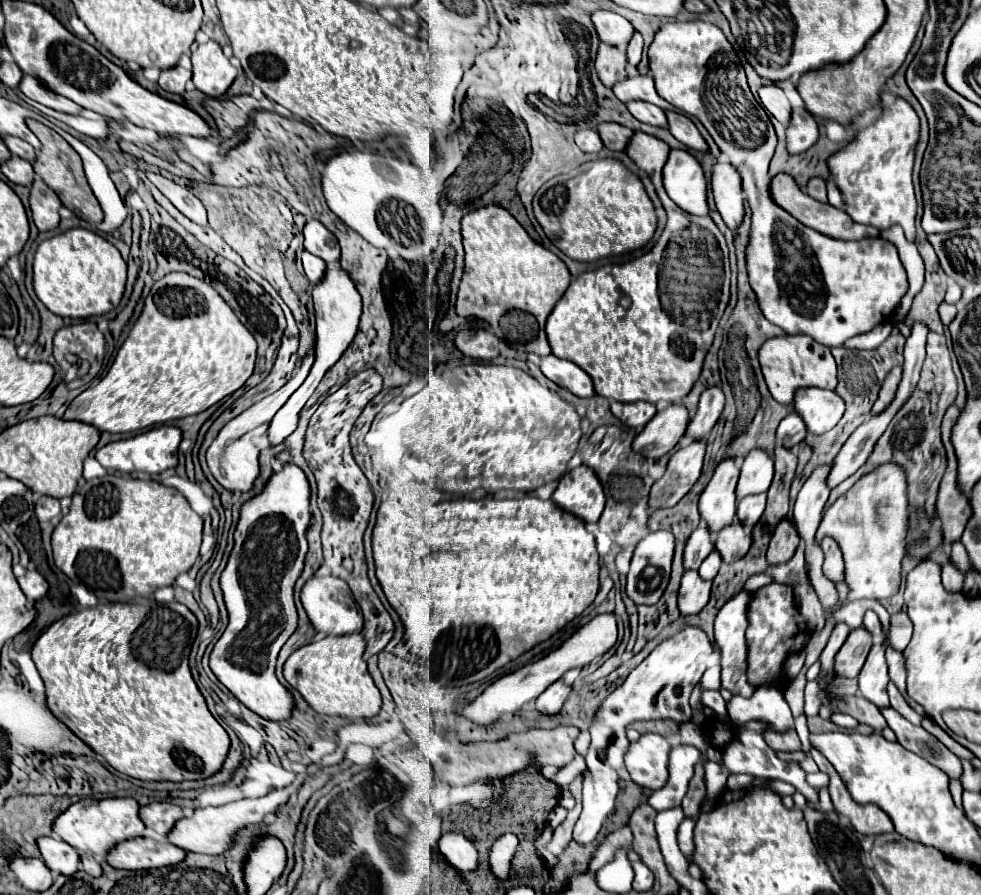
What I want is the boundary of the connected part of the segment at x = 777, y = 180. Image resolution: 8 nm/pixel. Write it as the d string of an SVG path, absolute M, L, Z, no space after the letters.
M777 173L773 179L771 179L771 199L781 207L785 209L787 213L791 213L797 221L801 221L803 225L827 235L827 237L833 237L833 239L843 239L843 241L851 241L851 239L863 239L863 237L879 237L879 229L875 227L869 227L869 225L859 225L859 223L853 223L853 219L849 219L849 215L843 211L843 209L835 209L831 207L829 203L821 203L813 197L809 197L807 193L803 193L795 179L785 175L785 173Z

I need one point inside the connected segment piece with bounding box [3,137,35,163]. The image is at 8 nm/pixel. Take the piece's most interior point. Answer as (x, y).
(17, 146)

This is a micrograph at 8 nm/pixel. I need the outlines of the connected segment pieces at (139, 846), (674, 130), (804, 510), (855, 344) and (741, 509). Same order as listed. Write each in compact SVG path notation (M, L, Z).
M137 837L119 843L109 851L107 863L115 869L155 869L181 863L187 851L173 847L169 841L159 841L153 837Z
M665 111L665 115L667 115L667 121L669 121L669 131L677 141L681 141L689 149L707 151L705 139L701 137L699 129L695 127L695 123L687 115L681 115L681 113L675 113L675 111Z
M831 465L819 467L817 471L813 471L813 479L801 487L793 507L795 527L797 527L799 537L805 543L811 543L815 539L815 531L821 521L821 511L831 493L825 485L825 477L827 477L829 469L831 469Z
M887 321L883 325L877 325L869 333L851 337L849 341L845 341L845 347L849 347L849 349L875 349L875 347L879 347L889 337L891 329L893 329L893 325L891 325L891 321Z
M765 493L749 495L749 497L739 501L739 505L737 505L737 519L745 527L753 527L761 519L763 511L765 511Z

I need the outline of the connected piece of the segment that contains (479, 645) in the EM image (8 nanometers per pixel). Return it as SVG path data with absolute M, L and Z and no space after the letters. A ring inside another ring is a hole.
M489 495L483 499L455 497L455 499L443 499L427 505L425 503L411 505L411 499L409 499L409 505L403 507L403 513L399 513L399 505L395 509L397 511L395 513L389 511L389 515L381 511L373 529L373 557L377 567L377 579L383 587L387 601L399 613L405 625L405 645L409 647L409 653L421 659L421 665L427 667L433 679L439 679L449 687L481 681L489 677L493 671L501 669L505 663L517 659L521 653L535 647L537 643L547 641L553 633L557 633L557 629L563 629L571 619L581 615L593 603L599 591L599 553L595 547L595 537L585 529L585 523L579 517L561 509L553 501L543 501L535 495L525 495L519 501L495 499L493 495Z

